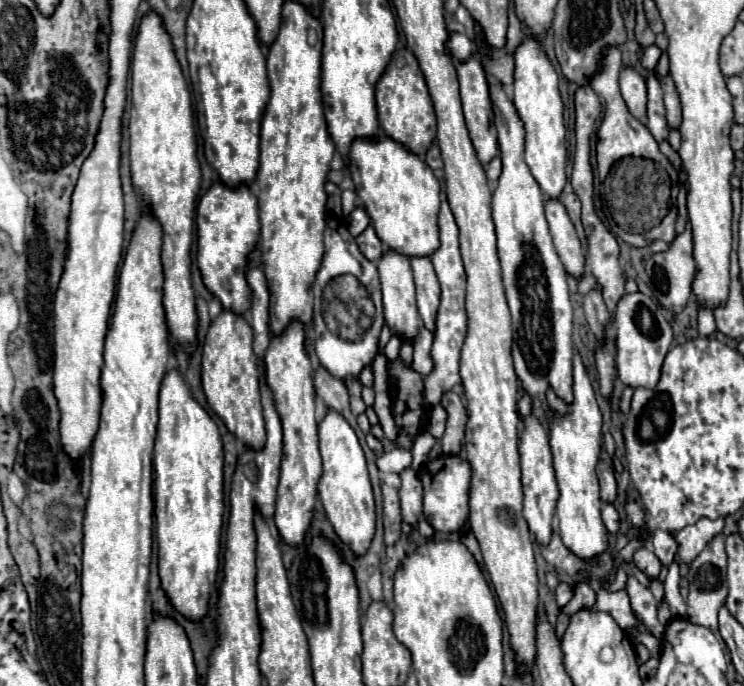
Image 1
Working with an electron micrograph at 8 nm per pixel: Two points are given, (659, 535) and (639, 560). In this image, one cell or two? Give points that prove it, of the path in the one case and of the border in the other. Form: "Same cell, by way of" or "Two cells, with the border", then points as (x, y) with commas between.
Two cells, with the border (649, 545), (652, 547), (654, 554), (658, 556), (660, 562), (662, 562), (663, 565)

